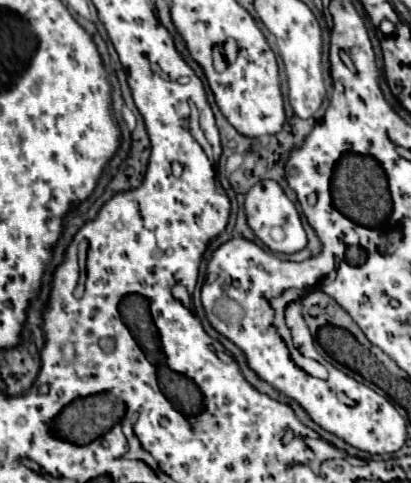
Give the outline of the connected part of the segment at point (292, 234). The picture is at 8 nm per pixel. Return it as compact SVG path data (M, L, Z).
M259 181L245 197L245 211L247 211L247 223L253 229L253 233L275 253L297 253L305 249L307 245L307 233L301 225L301 217L289 201L289 197L283 193L277 181Z

